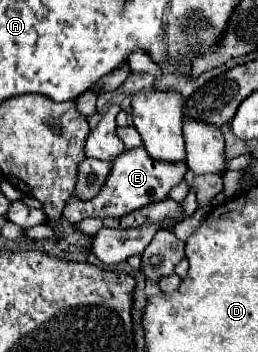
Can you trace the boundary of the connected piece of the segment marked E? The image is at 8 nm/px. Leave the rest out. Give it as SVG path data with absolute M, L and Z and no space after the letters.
M143 147L123 151L113 161L113 169L107 183L103 185L103 191L91 201L79 201L71 197L63 209L63 217L69 219L71 223L79 223L85 217L123 217L149 203L163 201L169 195L169 189L175 187L185 177L185 173L187 173L185 163L167 163L153 159Z

